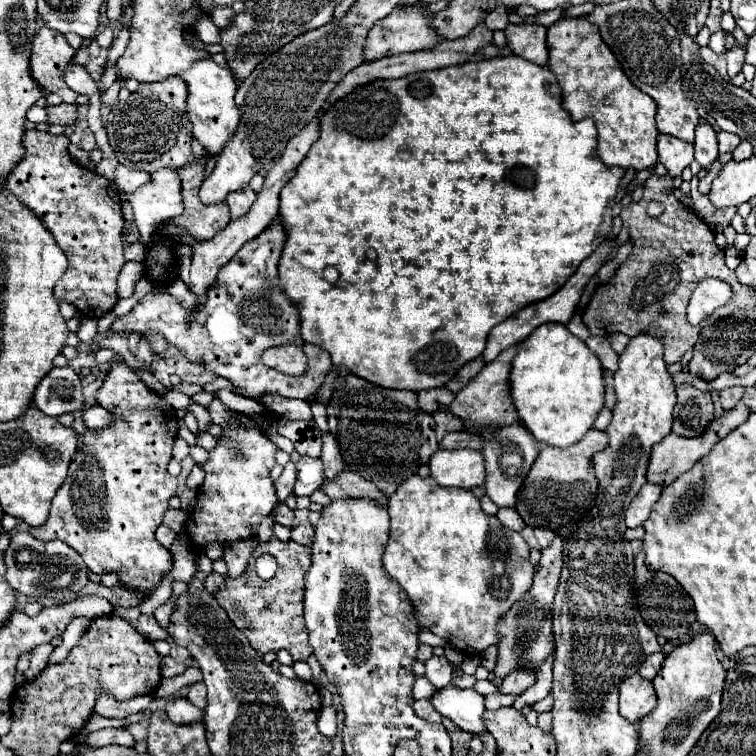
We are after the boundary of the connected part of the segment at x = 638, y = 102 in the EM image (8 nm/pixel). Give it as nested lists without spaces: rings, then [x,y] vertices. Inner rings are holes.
[[[586,16],[562,18],[548,28],[546,34],[550,62],[558,84],[564,90],[562,106],[570,112],[572,120],[590,118],[598,130],[598,156],[608,166],[620,166],[624,170],[644,170],[658,162],[654,126],[656,102],[640,92],[628,76],[622,72],[616,56],[604,44],[600,30]]]

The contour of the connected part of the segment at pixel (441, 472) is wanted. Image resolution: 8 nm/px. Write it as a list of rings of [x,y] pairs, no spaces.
[[[438,450],[430,458],[430,470],[440,486],[470,490],[486,480],[484,458],[476,450]]]

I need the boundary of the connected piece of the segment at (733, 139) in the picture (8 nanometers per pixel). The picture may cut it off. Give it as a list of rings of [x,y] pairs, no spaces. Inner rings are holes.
[[[718,130],[718,150],[720,150],[720,154],[724,154],[724,152],[732,152],[738,144],[740,144],[740,138],[738,138],[736,134]]]

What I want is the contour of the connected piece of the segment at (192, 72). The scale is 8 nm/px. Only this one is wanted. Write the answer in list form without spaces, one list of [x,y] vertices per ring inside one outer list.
[[[208,56],[204,60],[196,60],[196,64],[184,70],[180,78],[188,84],[188,116],[192,120],[192,134],[208,152],[212,152],[212,156],[216,156],[232,138],[240,118],[234,104],[236,84],[232,72],[224,66],[218,66],[212,56]]]

